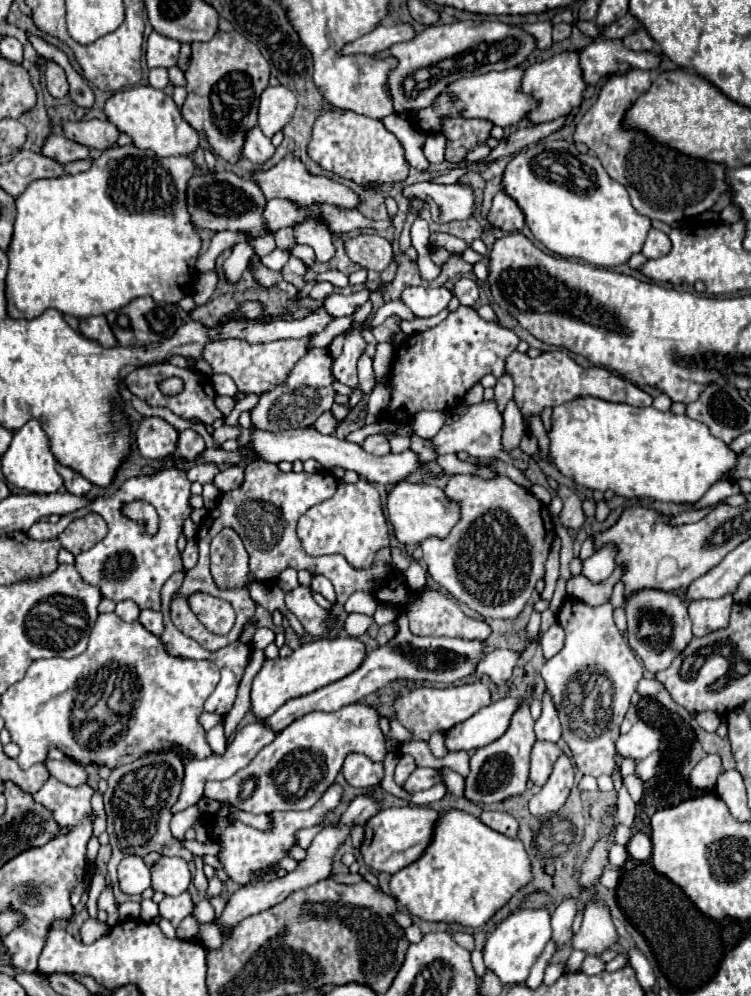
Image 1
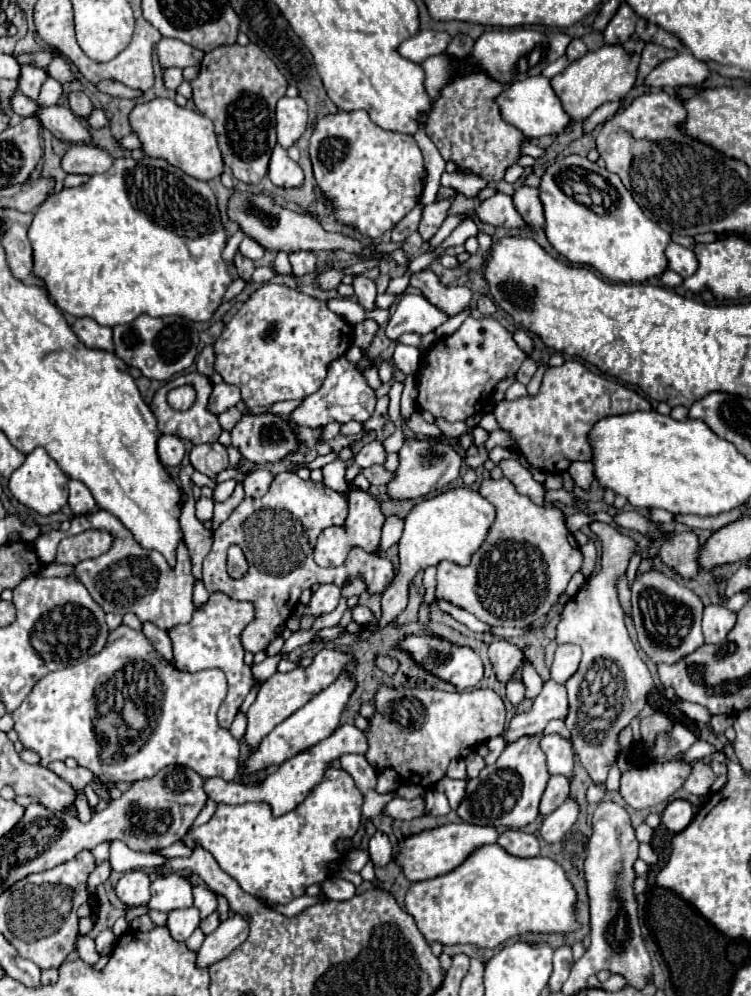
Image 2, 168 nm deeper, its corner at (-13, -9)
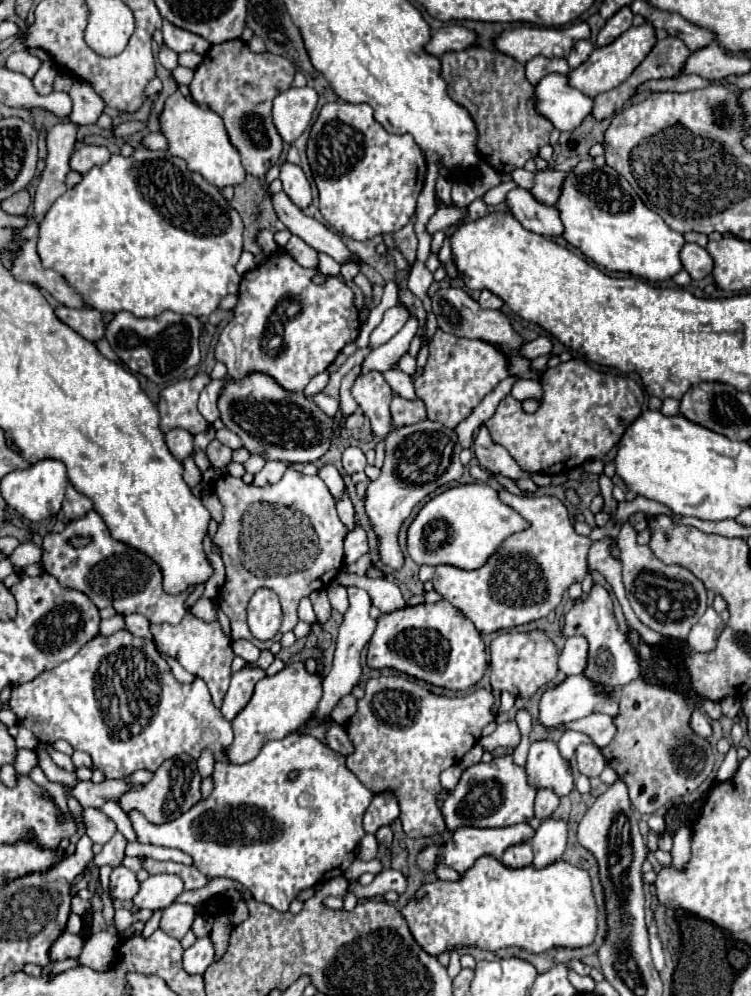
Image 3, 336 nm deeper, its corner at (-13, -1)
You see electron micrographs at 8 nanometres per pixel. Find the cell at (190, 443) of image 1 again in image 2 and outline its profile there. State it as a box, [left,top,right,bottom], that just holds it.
[191,443,229,479]

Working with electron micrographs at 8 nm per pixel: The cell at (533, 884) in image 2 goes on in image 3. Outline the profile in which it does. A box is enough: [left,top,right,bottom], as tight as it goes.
[401,857,597,957]

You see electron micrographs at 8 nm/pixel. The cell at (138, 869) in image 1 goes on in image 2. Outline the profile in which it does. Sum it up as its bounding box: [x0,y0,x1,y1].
[117,869,151,907]

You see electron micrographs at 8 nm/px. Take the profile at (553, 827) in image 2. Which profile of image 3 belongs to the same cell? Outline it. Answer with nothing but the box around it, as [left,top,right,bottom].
[531,819,567,869]

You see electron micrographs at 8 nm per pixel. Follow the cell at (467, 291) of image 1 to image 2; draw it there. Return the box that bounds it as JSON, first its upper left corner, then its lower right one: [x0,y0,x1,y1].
[477,295,497,317]

